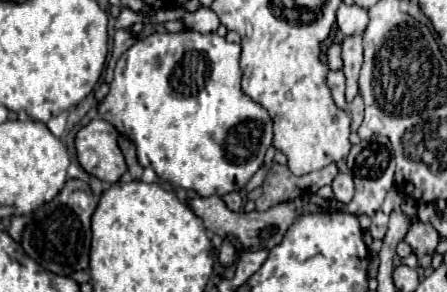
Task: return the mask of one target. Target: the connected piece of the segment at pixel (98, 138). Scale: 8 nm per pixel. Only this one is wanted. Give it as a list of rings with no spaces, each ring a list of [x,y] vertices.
[[[92,119],[78,131],[78,163],[82,169],[108,183],[116,183],[126,173],[126,161],[118,149],[118,131],[104,119]]]

